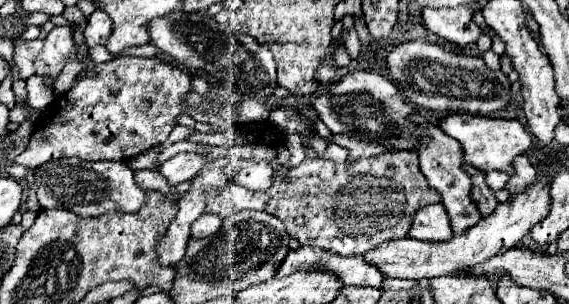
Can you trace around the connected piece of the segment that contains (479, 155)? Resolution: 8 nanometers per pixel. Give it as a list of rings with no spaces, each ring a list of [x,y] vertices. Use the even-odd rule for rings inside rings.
[[[450,114],[442,118],[438,126],[442,128],[442,132],[448,132],[448,136],[460,142],[464,162],[474,166],[480,172],[504,170],[512,174],[512,160],[518,154],[524,154],[532,144],[532,136],[524,130],[524,126],[518,120],[488,118],[488,116],[476,116],[476,114]]]

